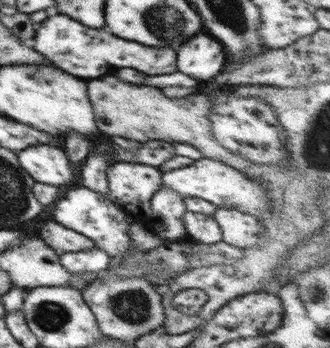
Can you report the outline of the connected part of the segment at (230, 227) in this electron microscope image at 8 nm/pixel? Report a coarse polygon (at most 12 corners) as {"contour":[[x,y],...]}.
{"contour":[[238,209],[212,215],[222,240],[250,248],[265,224]]}

